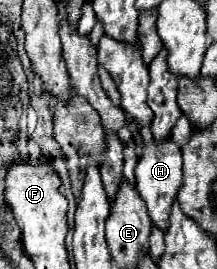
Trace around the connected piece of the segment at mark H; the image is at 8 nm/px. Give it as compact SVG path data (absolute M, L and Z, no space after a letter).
M165 140L163 144L145 144L143 146L143 156L135 168L137 176L137 192L145 200L149 216L157 228L163 232L169 228L169 214L171 214L171 204L175 202L175 196L183 184L183 172L181 172L181 150L177 144L171 140Z

